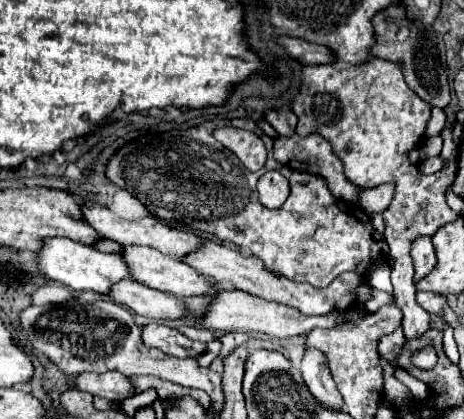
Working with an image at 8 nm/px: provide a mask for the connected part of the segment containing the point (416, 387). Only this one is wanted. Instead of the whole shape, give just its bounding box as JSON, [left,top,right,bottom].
[395,369,429,401]

